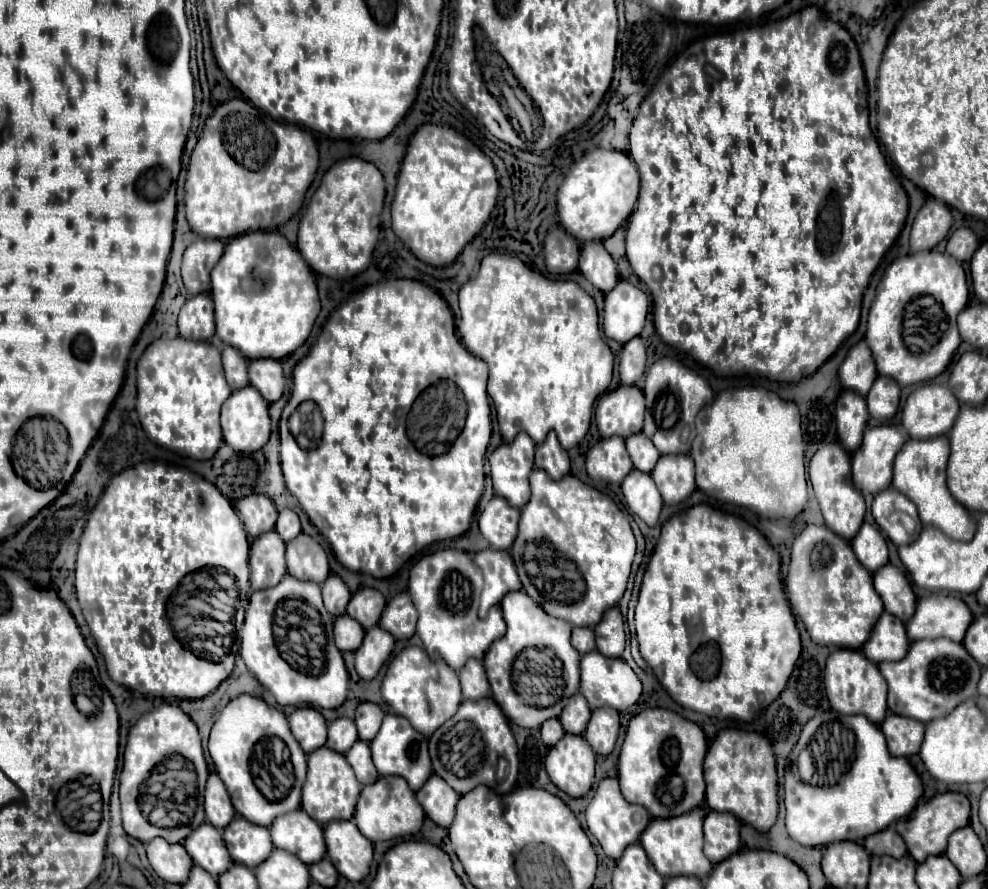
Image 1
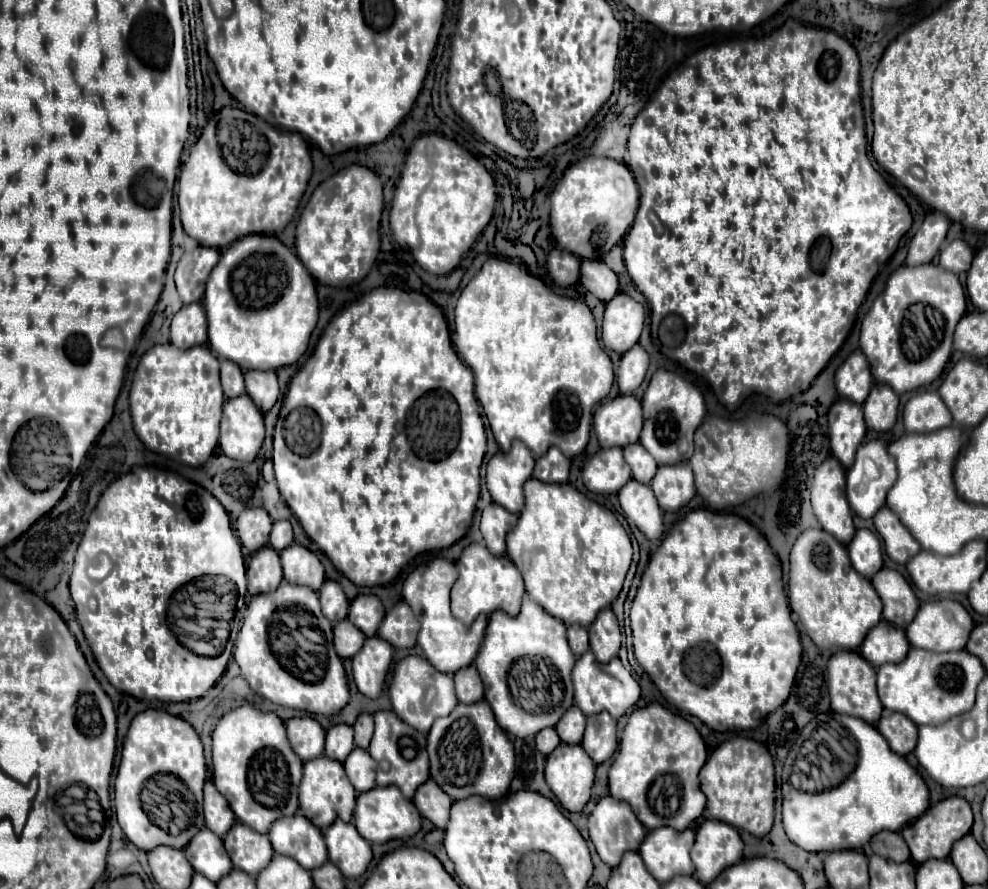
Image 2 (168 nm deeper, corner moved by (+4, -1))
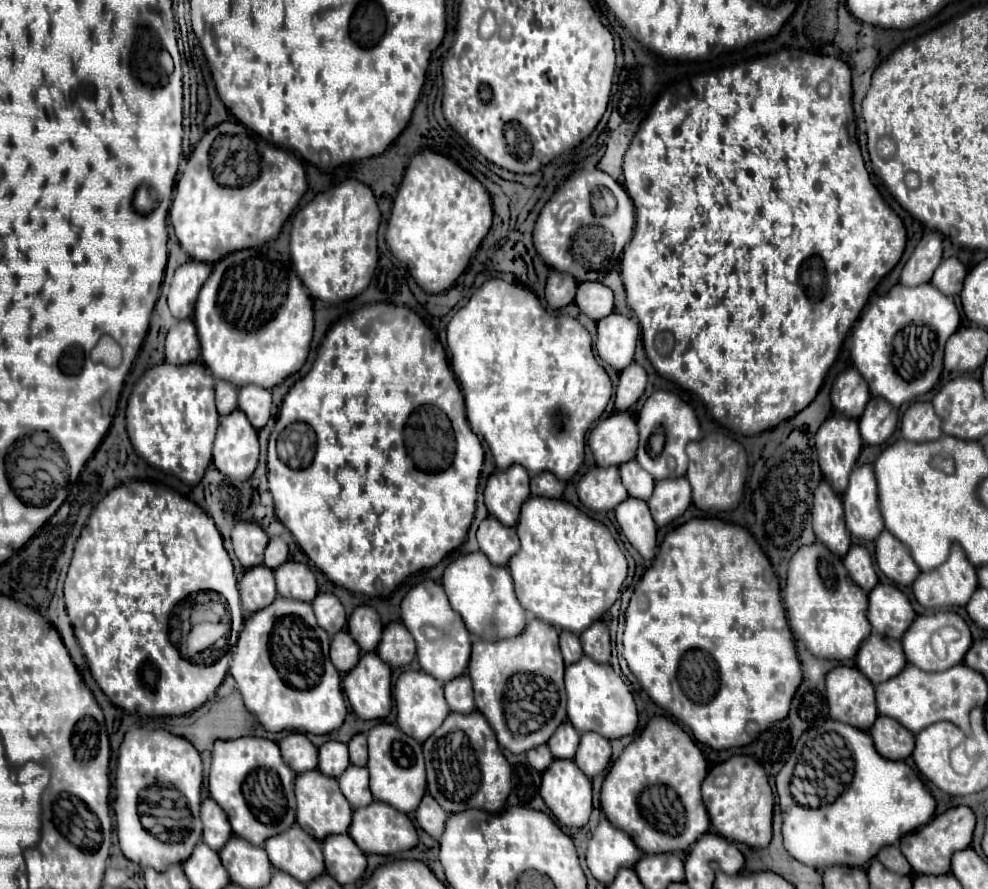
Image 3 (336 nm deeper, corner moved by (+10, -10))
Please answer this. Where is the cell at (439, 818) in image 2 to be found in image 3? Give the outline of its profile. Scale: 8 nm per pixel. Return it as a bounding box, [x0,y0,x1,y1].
[415,794,447,838]

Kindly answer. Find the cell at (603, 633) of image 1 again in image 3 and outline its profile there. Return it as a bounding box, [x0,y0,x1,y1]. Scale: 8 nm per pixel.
[579,622,611,662]

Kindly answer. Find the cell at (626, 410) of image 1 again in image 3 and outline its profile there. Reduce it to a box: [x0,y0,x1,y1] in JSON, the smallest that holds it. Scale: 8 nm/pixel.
[589,412,637,466]

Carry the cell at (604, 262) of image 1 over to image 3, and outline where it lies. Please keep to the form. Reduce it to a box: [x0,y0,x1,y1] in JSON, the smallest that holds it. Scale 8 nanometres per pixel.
[575,282,613,322]

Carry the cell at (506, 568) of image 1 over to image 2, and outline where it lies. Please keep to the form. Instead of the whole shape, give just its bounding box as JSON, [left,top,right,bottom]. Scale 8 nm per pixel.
[453,543,525,621]

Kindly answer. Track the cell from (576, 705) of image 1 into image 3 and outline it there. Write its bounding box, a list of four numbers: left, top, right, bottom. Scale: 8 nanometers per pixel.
[547,722,581,758]

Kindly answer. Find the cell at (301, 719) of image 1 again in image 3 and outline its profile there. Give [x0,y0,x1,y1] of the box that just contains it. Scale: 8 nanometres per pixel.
[279,734,317,774]

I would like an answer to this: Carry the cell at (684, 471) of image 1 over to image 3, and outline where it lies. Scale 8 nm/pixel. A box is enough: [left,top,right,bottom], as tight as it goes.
[647,478,691,526]

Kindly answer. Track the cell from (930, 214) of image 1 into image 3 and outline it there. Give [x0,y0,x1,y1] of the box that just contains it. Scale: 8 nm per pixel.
[899,230,943,286]

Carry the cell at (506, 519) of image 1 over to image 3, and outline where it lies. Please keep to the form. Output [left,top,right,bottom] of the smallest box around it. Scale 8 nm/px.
[477,516,519,566]

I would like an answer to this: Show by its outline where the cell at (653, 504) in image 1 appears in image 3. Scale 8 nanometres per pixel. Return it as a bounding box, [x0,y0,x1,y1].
[615,498,657,560]

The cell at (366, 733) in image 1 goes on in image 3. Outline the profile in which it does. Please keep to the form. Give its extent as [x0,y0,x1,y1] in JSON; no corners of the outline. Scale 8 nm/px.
[349,734,367,766]

